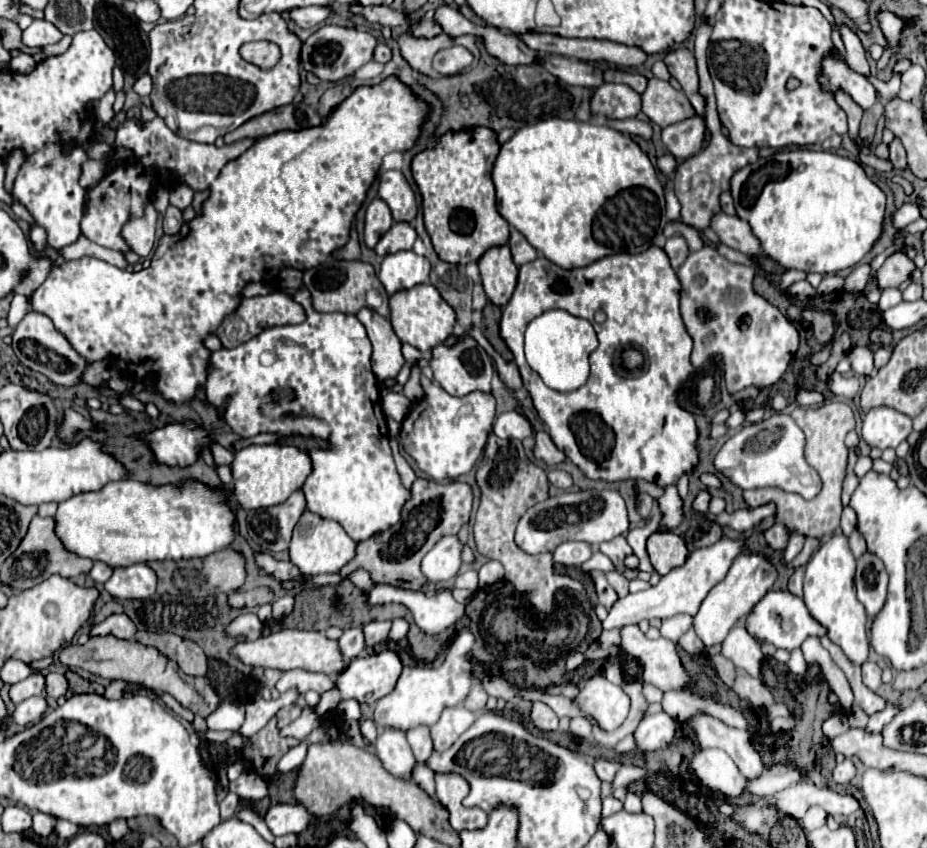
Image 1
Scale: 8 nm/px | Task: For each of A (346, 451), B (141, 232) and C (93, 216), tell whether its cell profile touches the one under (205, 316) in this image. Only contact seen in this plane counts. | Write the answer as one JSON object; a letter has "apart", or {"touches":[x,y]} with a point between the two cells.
{"A":{"touches":[206,369]},"B":{"touches":[154,249]},"C":{"touches":[229,162]}}

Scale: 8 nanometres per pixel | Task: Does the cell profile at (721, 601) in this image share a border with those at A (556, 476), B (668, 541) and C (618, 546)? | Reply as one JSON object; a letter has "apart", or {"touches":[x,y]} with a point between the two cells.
{"A":"apart","B":"apart","C":"apart"}

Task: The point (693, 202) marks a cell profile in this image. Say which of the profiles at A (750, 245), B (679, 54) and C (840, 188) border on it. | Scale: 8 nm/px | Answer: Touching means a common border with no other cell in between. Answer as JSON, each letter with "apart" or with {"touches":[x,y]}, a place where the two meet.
{"A":{"touches":[711,218]},"B":{"touches":[698,83]},"C":{"touches":[734,174]}}

